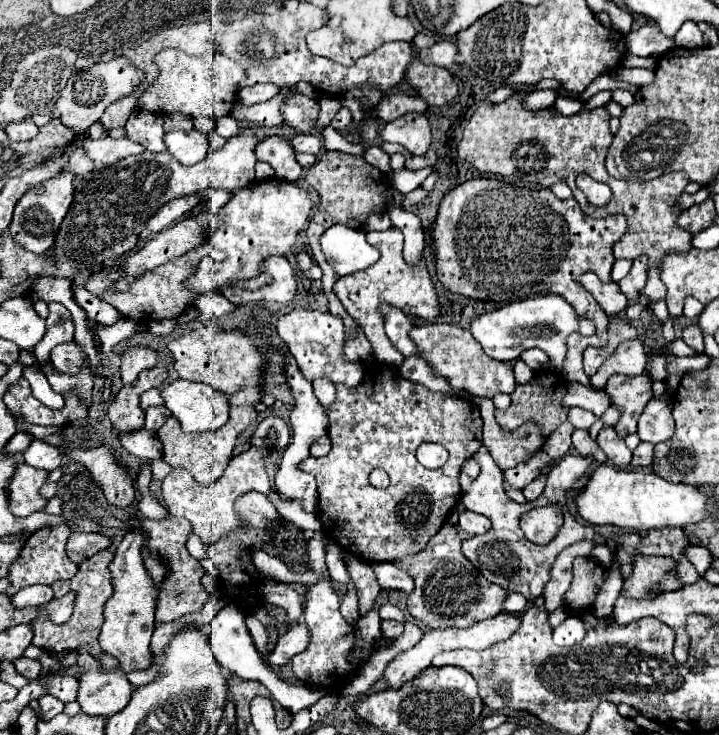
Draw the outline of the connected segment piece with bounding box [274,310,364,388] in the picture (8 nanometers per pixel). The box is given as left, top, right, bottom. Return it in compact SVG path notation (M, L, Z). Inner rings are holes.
M292 310L284 316L280 316L274 324L278 336L286 342L292 356L298 362L300 372L306 376L306 380L314 382L316 378L328 378L334 384L344 384L346 388L356 388L364 378L364 366L360 362L346 364L342 356L338 356L342 348L342 336L344 336L344 324L340 318L334 318L330 312L318 312L318 310Z

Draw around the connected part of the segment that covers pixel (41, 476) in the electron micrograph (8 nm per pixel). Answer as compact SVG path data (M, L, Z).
M18 462L14 480L10 482L10 510L14 516L28 516L36 510L44 510L48 500L40 494L40 488L48 482L48 472L30 468L24 462Z

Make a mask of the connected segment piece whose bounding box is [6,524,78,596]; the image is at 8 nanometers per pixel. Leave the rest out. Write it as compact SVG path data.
M62 524L60 526L52 526L52 528L42 528L42 530L34 532L24 542L24 548L22 548L18 560L10 566L8 578L12 580L12 586L6 590L6 594L12 596L24 586L52 584L56 580L68 580L70 576L74 576L78 566L66 556L66 540L68 540L68 536L70 536L70 528L62 526Z

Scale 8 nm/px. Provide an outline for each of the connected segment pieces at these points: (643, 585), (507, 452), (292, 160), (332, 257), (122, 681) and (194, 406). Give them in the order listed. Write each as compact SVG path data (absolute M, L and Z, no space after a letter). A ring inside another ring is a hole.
M634 554L632 560L632 574L626 578L622 596L634 598L634 600L652 600L660 594L672 592L682 588L682 580L676 574L678 562L670 556L642 556ZM660 584L662 590L654 592L652 588Z
M472 398L482 412L484 420L484 436L482 442L490 448L492 458L502 470L516 466L522 460L532 458L542 448L542 436L534 424L526 428L518 428L518 432L502 432L502 428L494 420L494 404L488 398Z
M268 136L256 146L254 154L256 160L268 162L276 170L276 178L296 182L304 172L296 160L296 150L286 136Z
M330 226L322 234L322 252L326 262L338 276L346 276L372 266L380 252L366 242L364 230L352 230L346 226Z
M80 654L78 666L82 668L78 704L84 714L114 716L128 706L132 684L120 668L102 672L90 654Z
M172 380L160 390L166 408L180 420L180 426L184 432L208 432L208 430L218 430L220 426L226 424L228 420L228 400L222 392L214 390L212 386L204 382L192 382L192 380Z

